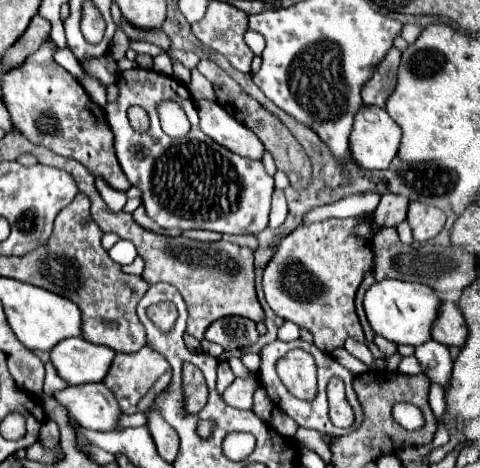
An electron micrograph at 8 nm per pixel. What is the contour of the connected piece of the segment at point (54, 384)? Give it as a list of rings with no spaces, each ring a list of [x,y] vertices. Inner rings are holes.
[[[48,366],[46,368],[46,378],[44,378],[44,394],[54,394],[56,390],[62,390],[66,384],[64,384],[64,380],[56,374],[56,370],[52,368],[52,366]]]

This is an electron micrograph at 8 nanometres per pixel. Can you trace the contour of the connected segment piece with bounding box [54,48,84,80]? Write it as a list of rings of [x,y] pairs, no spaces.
[[[59,48],[54,55],[54,61],[57,64],[60,64],[60,66],[64,69],[68,70],[68,72],[70,72],[78,80],[83,77],[83,68],[68,48]]]

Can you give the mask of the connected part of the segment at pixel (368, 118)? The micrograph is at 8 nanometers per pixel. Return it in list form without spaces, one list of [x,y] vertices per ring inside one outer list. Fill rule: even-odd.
[[[360,106],[350,134],[350,156],[368,170],[384,170],[398,152],[402,130],[384,108]]]

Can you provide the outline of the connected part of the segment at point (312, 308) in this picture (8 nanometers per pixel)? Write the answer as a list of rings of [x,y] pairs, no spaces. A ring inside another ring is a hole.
[[[328,218],[316,224],[300,226],[280,242],[276,254],[264,268],[264,294],[268,306],[276,312],[276,316],[308,328],[314,334],[314,344],[322,352],[342,348],[344,340],[348,338],[364,342],[364,332],[354,310],[354,294],[364,278],[364,272],[372,268],[372,248],[368,240],[354,236],[356,224],[356,218]]]

